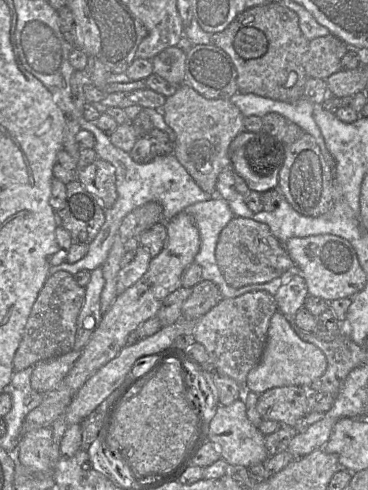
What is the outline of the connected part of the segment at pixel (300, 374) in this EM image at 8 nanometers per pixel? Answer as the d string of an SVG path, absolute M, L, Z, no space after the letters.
M277 311L270 319L266 346L262 358L247 375L243 391L262 394L268 389L282 386L307 387L324 374L327 360L324 353L315 345L300 339L287 318Z

